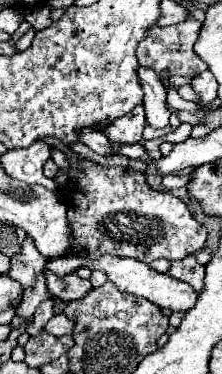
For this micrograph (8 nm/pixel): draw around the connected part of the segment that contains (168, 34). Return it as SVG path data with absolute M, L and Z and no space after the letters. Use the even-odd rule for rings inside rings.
M194 17L184 19L182 23L170 25L170 27L150 27L146 31L146 37L138 43L136 55L138 55L138 63L144 67L154 67L154 71L164 79L162 71L170 71L170 75L190 75L196 77L206 69L206 63L194 53L194 43L198 39L198 31L200 31L202 23L196 21Z

